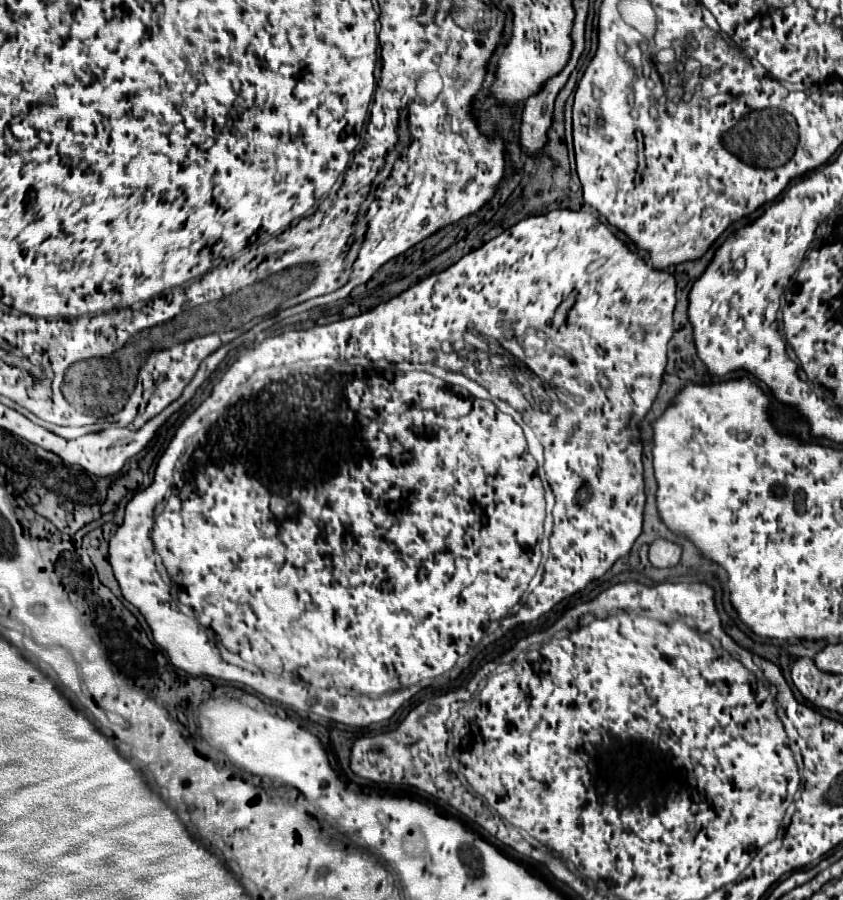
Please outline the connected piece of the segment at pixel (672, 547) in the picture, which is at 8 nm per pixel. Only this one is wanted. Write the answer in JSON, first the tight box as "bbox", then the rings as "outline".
{"bbox":[649,539,681,567],"outline":[[[657,539],[649,547],[649,561],[653,567],[673,567],[679,563],[681,549],[675,543],[669,543],[665,539]]]}

